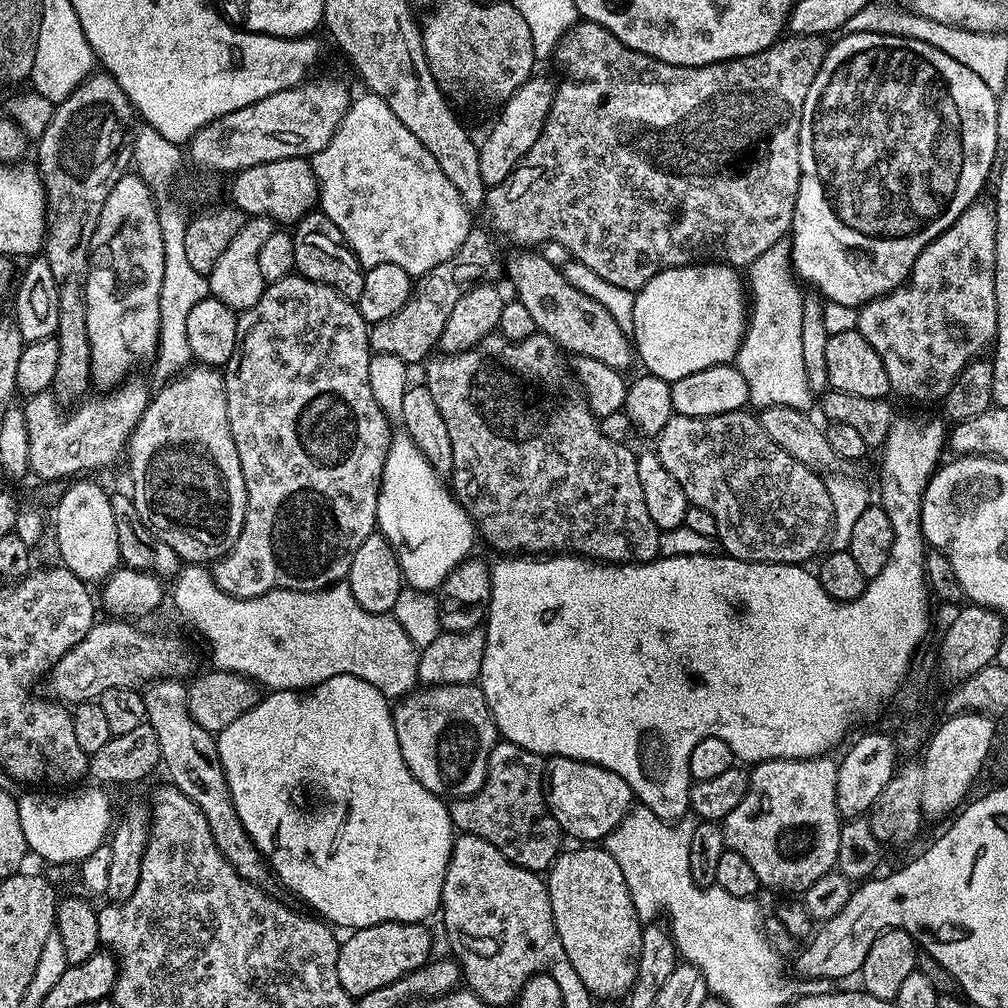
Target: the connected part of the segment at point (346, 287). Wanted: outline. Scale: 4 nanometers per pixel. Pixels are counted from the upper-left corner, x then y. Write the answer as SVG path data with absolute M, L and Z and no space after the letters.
M313 210L303 216L295 225L292 237L294 238L294 262L299 275L330 286L338 294L342 294L342 298L353 302L359 301L365 269L360 267L358 258L352 253L352 247L346 242L342 230L338 230L338 226L330 222L326 213Z

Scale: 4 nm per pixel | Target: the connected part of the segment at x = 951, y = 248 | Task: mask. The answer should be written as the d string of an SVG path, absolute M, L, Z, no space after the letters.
M977 202L938 238L934 238L918 254L912 273L899 288L886 296L879 296L859 309L856 331L878 350L882 366L890 378L895 395L908 400L943 401L952 384L973 360L983 357L996 342L998 310L994 294L996 273L996 209L991 203Z

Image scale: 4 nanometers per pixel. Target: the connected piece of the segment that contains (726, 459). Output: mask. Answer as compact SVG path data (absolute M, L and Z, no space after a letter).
M748 410L731 412L730 414L714 414L713 416L677 416L674 414L670 418L670 422L666 422L666 426L662 426L659 436L655 437L654 451L658 454L658 458L662 458L662 466L666 466L666 470L670 470L670 474L674 474L674 478L678 478L678 486L682 486L689 505L702 510L710 510L710 514L714 514L715 539L718 541L719 547L736 560L751 560L754 564L798 564L804 566L809 563L807 560L811 556L817 555L816 557L819 557L821 555L820 547L829 543L832 530L832 503L827 483L822 479L821 473L808 468L790 454L786 454L786 450L779 448L762 430L759 419L753 413L751 416Z

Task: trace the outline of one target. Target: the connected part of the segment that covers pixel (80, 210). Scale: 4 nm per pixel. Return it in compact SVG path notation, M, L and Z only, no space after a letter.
M96 70L70 98L55 105L50 124L35 145L35 163L48 203L48 231L42 256L54 273L54 282L58 282L58 330L54 337L58 342L58 371L54 373L51 391L61 397L76 396L90 384L92 359L84 301L90 242L114 182L129 171L137 124L138 117L122 86L107 72Z

